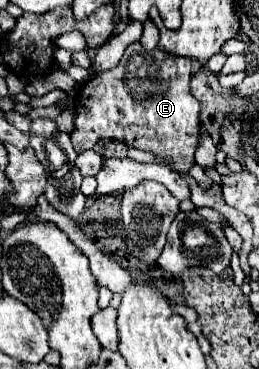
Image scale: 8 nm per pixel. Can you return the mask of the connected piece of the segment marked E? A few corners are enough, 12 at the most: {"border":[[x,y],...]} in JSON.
{"border":[[129,45],[81,85],[75,151],[117,139],[187,173],[193,61]]}

